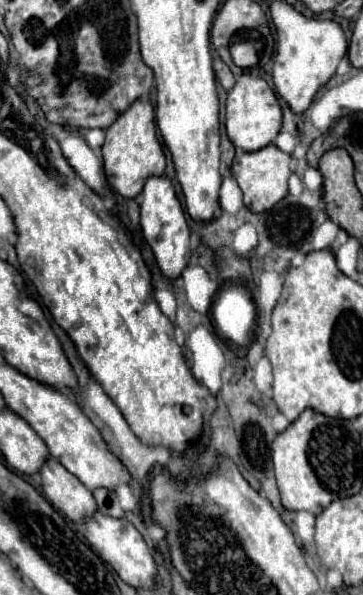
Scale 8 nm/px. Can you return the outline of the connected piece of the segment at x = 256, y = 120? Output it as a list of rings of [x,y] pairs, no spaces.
[[[244,73],[238,77],[234,89],[228,93],[226,101],[226,133],[234,147],[242,151],[258,151],[274,143],[282,127],[282,109],[274,91],[266,85],[264,79]]]

